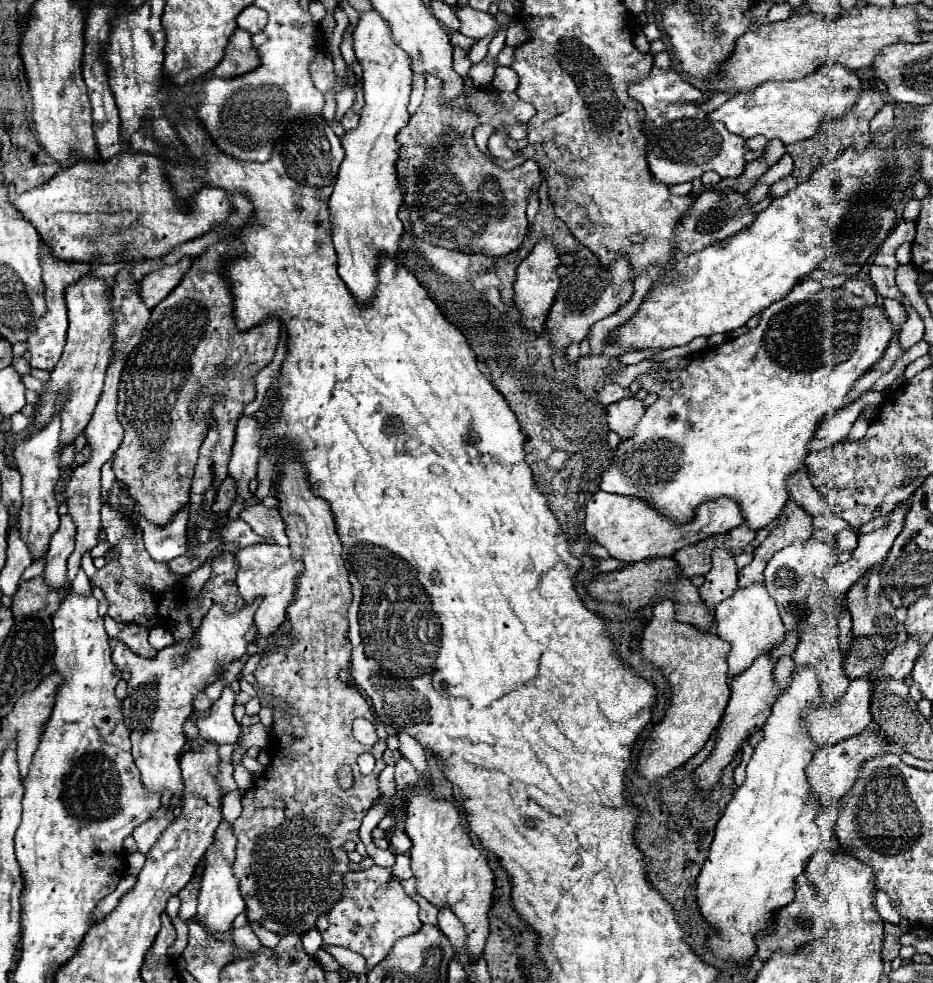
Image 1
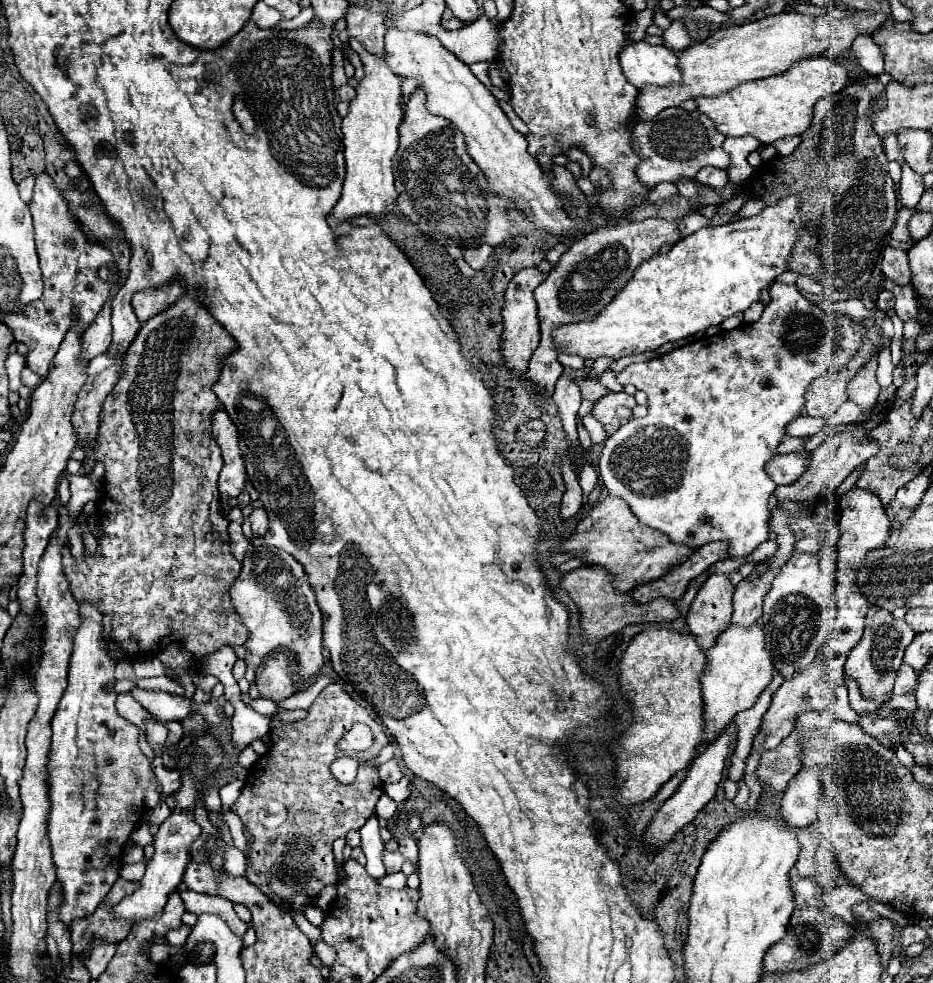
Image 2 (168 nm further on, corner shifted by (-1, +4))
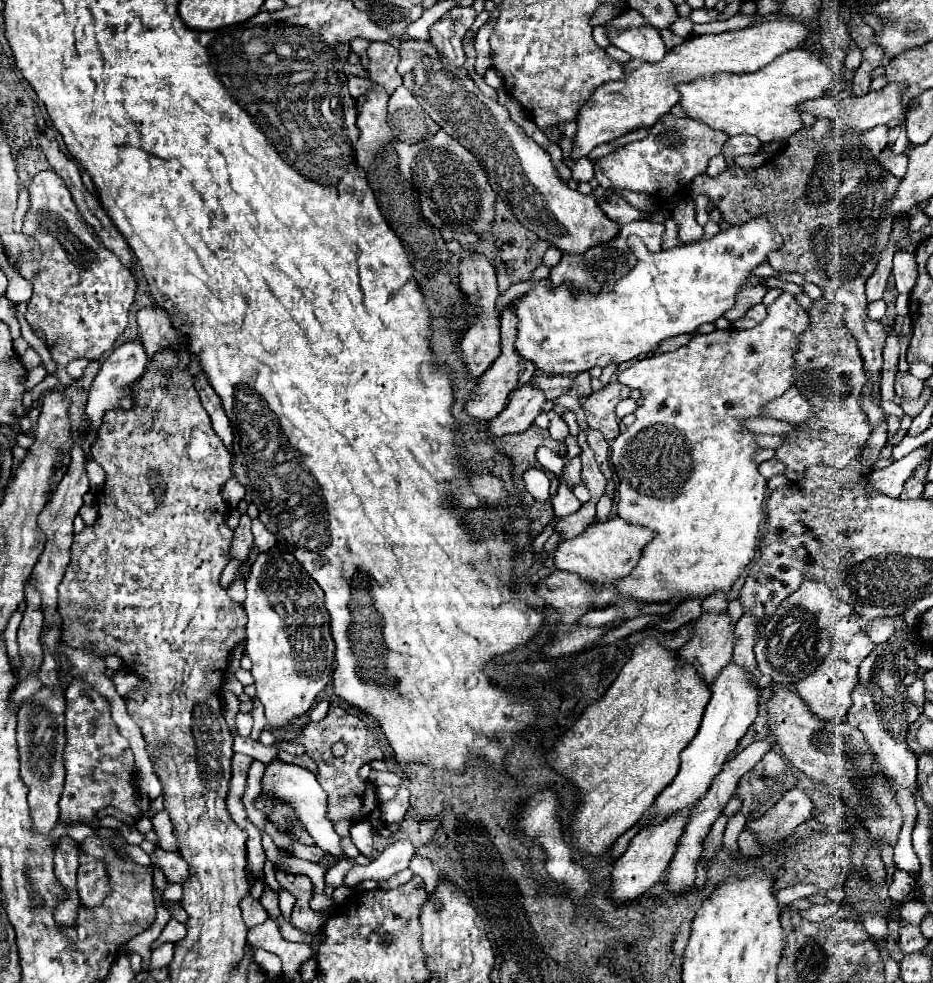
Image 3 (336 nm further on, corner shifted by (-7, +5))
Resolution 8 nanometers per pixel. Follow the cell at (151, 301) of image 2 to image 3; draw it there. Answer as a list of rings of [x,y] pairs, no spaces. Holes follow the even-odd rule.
[[[157,305],[143,307],[137,313],[137,323],[139,323],[139,337],[143,341],[143,347],[147,355],[153,355],[165,345],[179,345],[177,341],[177,329],[171,323],[171,317],[165,309]]]

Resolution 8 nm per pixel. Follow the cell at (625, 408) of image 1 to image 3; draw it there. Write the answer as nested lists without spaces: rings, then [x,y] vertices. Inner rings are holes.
[[[609,383],[603,391],[591,393],[587,397],[585,403],[585,415],[587,415],[587,423],[591,429],[601,431],[605,437],[609,437],[607,441],[611,441],[613,437],[617,437],[619,431],[619,423],[617,423],[617,415],[615,415],[615,405],[623,399],[629,397],[629,387],[621,385],[621,383]]]

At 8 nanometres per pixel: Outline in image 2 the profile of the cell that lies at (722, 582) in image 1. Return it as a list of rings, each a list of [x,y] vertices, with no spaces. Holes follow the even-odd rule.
[[[713,574],[699,588],[689,612],[685,614],[691,636],[699,642],[699,648],[709,650],[715,642],[715,634],[731,622],[733,614],[733,586],[725,574]]]

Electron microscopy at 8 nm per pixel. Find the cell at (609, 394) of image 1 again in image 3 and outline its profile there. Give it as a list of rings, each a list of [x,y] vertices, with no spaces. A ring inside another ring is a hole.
[[[539,375],[533,379],[533,383],[545,391],[545,395],[553,401],[573,389],[573,377],[569,375]]]

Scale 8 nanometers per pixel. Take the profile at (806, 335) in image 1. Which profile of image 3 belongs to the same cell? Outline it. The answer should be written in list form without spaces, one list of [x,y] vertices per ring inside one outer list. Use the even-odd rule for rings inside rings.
[[[781,293],[781,297],[777,297],[777,301],[773,305],[767,307],[767,319],[763,323],[759,323],[753,329],[725,329],[719,331],[715,329],[709,335],[699,335],[693,333],[693,339],[673,351],[673,353],[661,353],[661,355],[653,355],[647,359],[641,359],[637,363],[633,363],[631,367],[627,367],[623,373],[619,373],[619,383],[631,387],[631,389],[639,389],[643,395],[643,405],[637,407],[635,415],[637,421],[633,425],[629,425],[619,437],[613,439],[611,443],[611,463],[615,467],[615,475],[617,475],[617,513],[619,517],[623,517],[629,523],[637,523],[643,527],[649,527],[655,531],[655,539],[643,549],[641,561],[637,565],[637,569],[633,569],[633,573],[625,579],[617,583],[617,589],[637,601],[667,601],[667,599],[675,599],[675,597],[685,597],[685,599],[693,599],[693,597],[707,597],[715,591],[729,591],[731,585],[735,583],[735,579],[743,573],[743,569],[749,565],[749,561],[755,557],[757,551],[757,543],[763,535],[761,525],[765,523],[765,513],[763,513],[763,499],[765,499],[765,485],[767,479],[757,471],[757,463],[753,459],[753,455],[761,449],[755,441],[757,433],[751,433],[743,423],[749,417],[765,417],[763,415],[763,407],[781,397],[791,385],[793,385],[793,375],[795,375],[795,353],[799,347],[799,339],[803,335],[805,329],[809,329],[811,319],[809,313],[797,303],[797,299],[789,293]]]

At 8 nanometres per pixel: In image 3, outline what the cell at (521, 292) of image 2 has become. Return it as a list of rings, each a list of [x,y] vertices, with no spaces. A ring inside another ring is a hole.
[[[511,301],[503,311],[501,311],[501,355],[493,361],[493,365],[481,375],[481,381],[475,389],[475,393],[471,395],[471,401],[465,405],[465,411],[469,415],[473,415],[475,419],[493,419],[501,413],[501,409],[505,407],[507,395],[517,389],[517,385],[523,385],[527,381],[531,381],[531,377],[535,375],[537,367],[533,361],[525,361],[519,351],[515,349],[515,339],[517,339],[517,315],[513,313],[515,303]]]

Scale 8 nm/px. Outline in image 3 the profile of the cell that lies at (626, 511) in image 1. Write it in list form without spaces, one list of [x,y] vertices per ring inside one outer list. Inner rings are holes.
[[[615,515],[609,521],[603,521],[603,523],[597,521],[597,523],[589,525],[585,529],[585,533],[577,535],[573,539],[561,541],[553,553],[555,555],[555,567],[561,571],[577,573],[577,575],[597,583],[601,587],[601,595],[597,599],[597,605],[605,607],[609,601],[619,597],[615,581],[627,577],[635,569],[637,561],[641,559],[643,547],[653,539],[653,535],[655,533],[651,529],[627,523],[625,519]]]

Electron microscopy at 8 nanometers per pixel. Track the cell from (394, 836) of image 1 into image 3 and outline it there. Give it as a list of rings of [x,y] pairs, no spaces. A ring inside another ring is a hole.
[[[413,855],[411,863],[409,863],[409,869],[425,881],[425,889],[427,889],[427,893],[433,893],[433,889],[435,889],[435,881],[439,879],[439,871],[435,869],[433,861],[427,859],[427,857],[421,857],[421,855]]]

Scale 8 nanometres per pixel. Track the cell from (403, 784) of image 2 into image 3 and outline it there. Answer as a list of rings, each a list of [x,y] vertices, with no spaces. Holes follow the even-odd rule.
[[[399,787],[399,793],[395,799],[379,805],[383,813],[382,821],[386,824],[401,823],[409,809],[409,791],[407,787]]]

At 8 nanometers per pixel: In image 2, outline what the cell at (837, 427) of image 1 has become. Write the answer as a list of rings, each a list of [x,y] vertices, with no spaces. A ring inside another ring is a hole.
[[[799,416],[795,422],[787,424],[789,436],[813,436],[827,424],[827,418],[811,418],[811,416]]]

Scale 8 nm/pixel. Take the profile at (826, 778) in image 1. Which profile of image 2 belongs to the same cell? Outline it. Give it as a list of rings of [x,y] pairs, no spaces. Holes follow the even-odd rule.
[[[803,768],[799,774],[789,782],[787,790],[781,796],[779,812],[781,818],[789,826],[809,826],[817,820],[817,804],[823,796],[821,784],[821,768]]]

